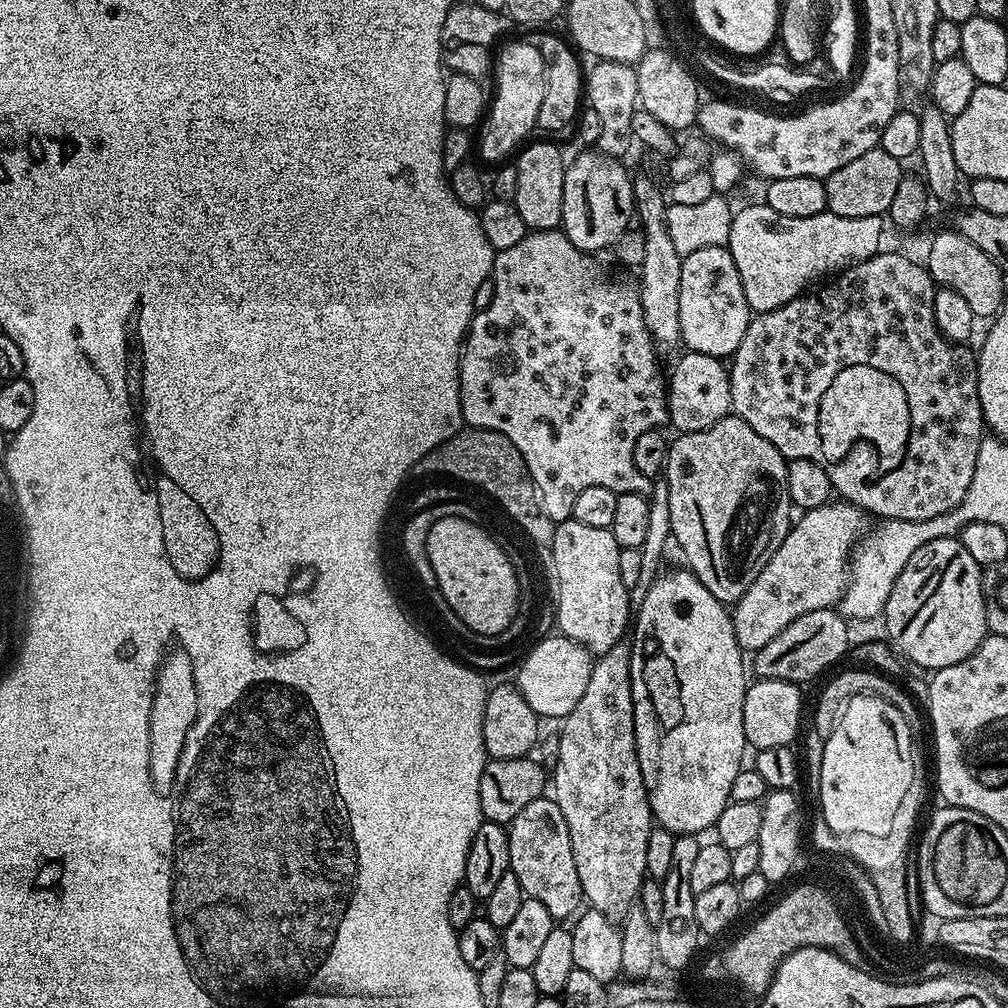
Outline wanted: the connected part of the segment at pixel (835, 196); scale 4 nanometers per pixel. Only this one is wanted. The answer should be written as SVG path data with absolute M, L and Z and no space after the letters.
M878 146L866 150L866 154L854 158L854 162L846 162L846 166L834 170L834 174L824 180L827 211L842 218L883 217L898 191L898 182L902 178L900 168L901 161L890 158L886 150Z

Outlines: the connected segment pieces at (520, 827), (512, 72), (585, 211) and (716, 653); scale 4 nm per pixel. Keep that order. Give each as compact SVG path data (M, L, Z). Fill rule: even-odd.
M542 795L522 806L506 831L510 846L508 867L517 876L523 895L542 902L550 910L553 921L564 922L567 916L575 917L584 900L584 891L582 882L578 882L578 866L574 866L570 830L566 830L566 818L562 818L555 799Z
M527 39L507 44L499 49L494 60L496 97L493 100L491 97L487 105L486 115L479 129L480 136L478 132L478 156L480 152L482 159L498 160L497 162L507 161L507 156L511 157L529 139L527 136L534 132L544 93L542 54L538 54L538 50Z
M580 150L576 157L571 157L564 170L562 186L562 218L560 223L565 236L574 242L576 248L589 254L600 254L603 248L611 249L621 236L629 231L628 219L634 216L635 198L632 196L633 177L623 168L621 161L614 156L605 156L599 150Z
M683 570L684 572L668 572L665 571L660 574L657 579L650 586L649 593L646 594L646 600L642 602L642 606L635 609L634 623L630 628L630 643L632 645L632 653L630 654L630 682L632 683L632 701L634 702L634 734L636 735L636 753L638 754L638 762L640 763L640 769L642 770L642 778L644 779L644 785L648 791L648 801L652 807L652 818L657 825L660 824L666 831L672 832L671 834L701 834L715 825L718 814L722 814L722 810L732 799L730 794L730 786L734 786L734 778L738 778L744 760L744 748L746 749L746 741L744 738L744 723L742 722L742 706L744 705L744 695L748 689L749 681L746 677L746 671L743 668L743 662L746 659L745 653L741 651L741 648L735 638L735 626L732 624L732 612L720 601L718 598L714 598L714 594L710 594L710 590L706 590L706 586L702 586L702 582L696 577L695 572L691 570Z

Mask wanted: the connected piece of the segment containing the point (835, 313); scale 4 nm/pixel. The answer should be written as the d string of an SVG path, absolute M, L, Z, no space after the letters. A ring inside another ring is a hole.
M881 250L861 264L851 264L831 282L821 283L796 296L786 302L786 306L753 315L746 334L742 334L738 350L730 358L728 381L731 411L762 434L762 438L766 438L766 442L779 450L787 461L820 456L820 436L816 436L816 404L820 404L820 392L828 388L828 380L836 376L836 368L844 368L844 364L896 364L896 368L912 364L912 396L928 396L928 408L916 408L916 416L920 416L920 420L913 420L913 432L930 434L932 466L928 466L928 472L920 472L920 482L916 482L912 488L876 488L876 484L872 484L872 488L848 488L844 468L832 468L828 475L833 489L845 501L881 521L918 522L938 518L938 514L954 510L954 506L966 498L966 490L970 486L970 478L974 478L974 466L978 462L978 446L982 446L986 435L982 406L978 402L978 356L963 343L947 340L938 330L934 322L937 287L921 261L919 264L900 252Z

